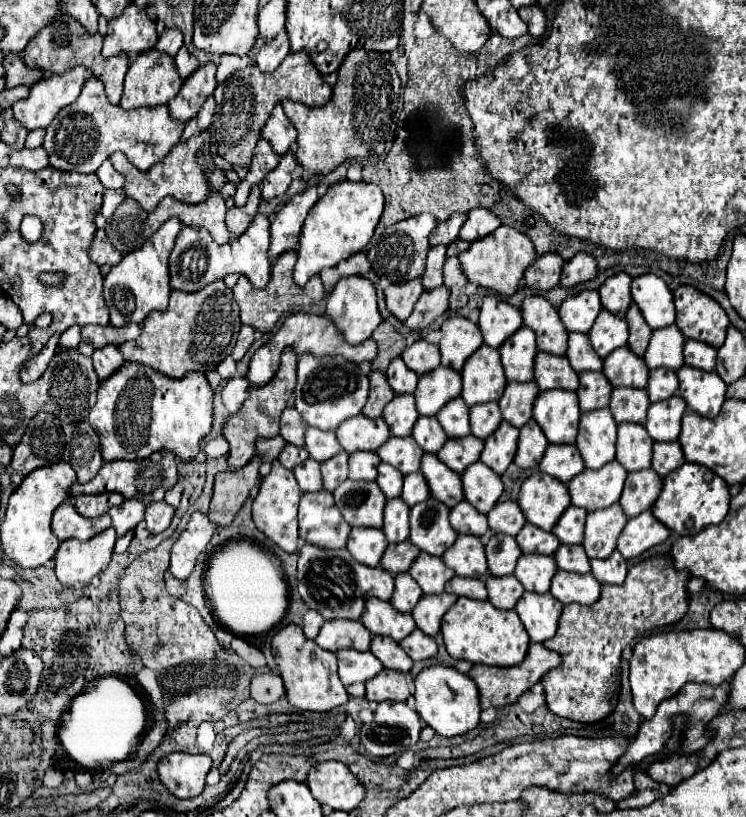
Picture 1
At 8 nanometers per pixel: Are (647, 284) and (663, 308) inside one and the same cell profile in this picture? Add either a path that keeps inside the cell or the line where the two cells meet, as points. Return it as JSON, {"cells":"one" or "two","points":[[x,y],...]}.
{"cells":"one","points":[[660,293]]}

